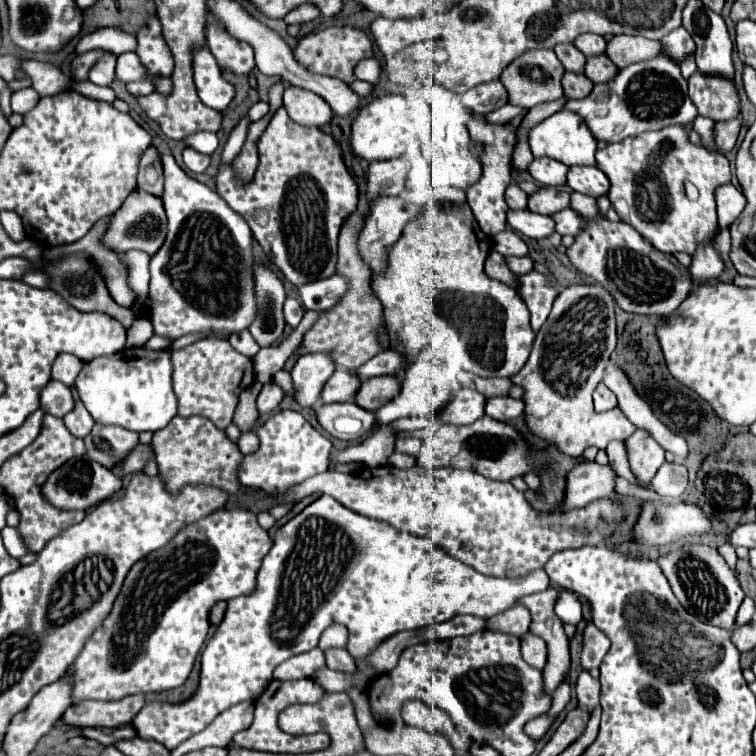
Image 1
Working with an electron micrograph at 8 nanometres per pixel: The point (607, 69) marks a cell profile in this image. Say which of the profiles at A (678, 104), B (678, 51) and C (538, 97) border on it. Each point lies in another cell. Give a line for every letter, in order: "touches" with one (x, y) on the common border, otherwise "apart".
A: touches (608, 81)
B: apart
C: apart

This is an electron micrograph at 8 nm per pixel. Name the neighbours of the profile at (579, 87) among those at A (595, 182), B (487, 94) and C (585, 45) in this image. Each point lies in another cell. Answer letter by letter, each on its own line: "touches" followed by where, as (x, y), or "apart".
A: apart
B: apart
C: apart

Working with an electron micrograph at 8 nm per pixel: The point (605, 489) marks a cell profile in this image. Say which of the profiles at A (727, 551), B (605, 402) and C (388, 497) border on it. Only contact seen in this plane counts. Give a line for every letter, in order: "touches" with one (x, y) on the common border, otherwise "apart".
A: apart
B: apart
C: touches (588, 503)

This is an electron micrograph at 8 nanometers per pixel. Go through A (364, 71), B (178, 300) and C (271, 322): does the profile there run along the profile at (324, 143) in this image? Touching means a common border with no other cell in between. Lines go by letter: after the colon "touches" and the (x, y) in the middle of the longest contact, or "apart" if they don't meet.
A: apart
B: touches (236, 211)
C: touches (279, 274)

